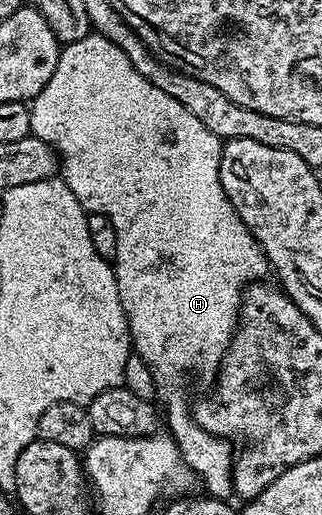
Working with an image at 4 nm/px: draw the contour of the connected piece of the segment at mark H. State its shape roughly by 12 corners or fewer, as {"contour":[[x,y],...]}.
{"contour":[[108,38],[29,105],[112,261],[133,351],[211,496],[231,441],[178,387],[213,377],[262,247],[223,141]]}

